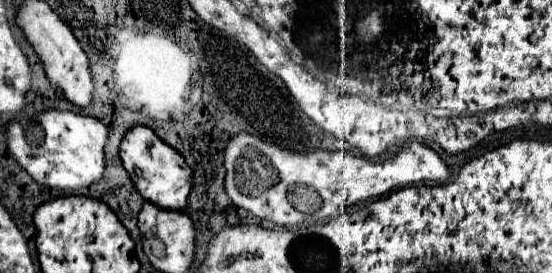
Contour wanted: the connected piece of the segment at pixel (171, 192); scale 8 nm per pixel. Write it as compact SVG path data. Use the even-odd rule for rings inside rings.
M140 125L128 131L120 147L122 147L120 149L122 163L130 173L132 181L136 183L136 189L146 201L168 211L188 211L188 195L192 191L192 171L176 149L172 149L160 137L156 137L152 129Z

